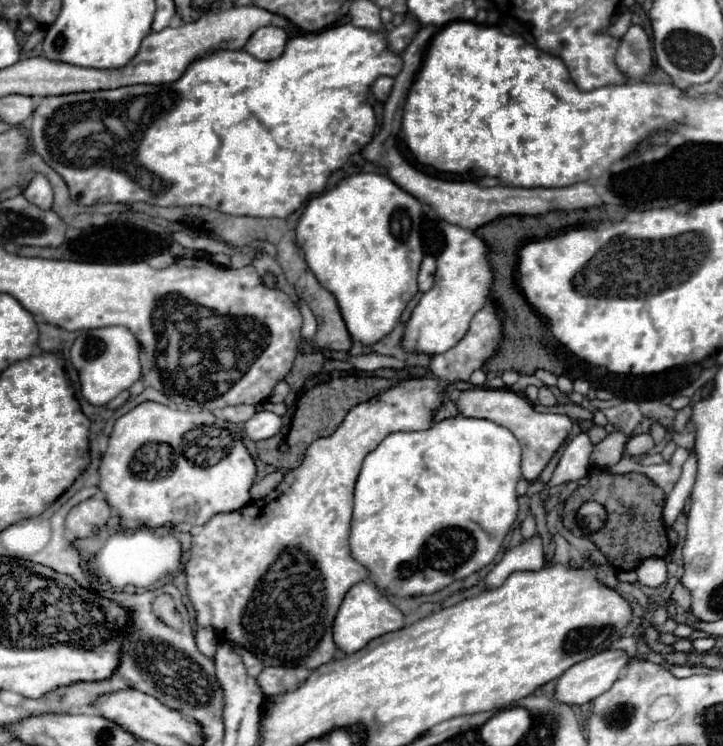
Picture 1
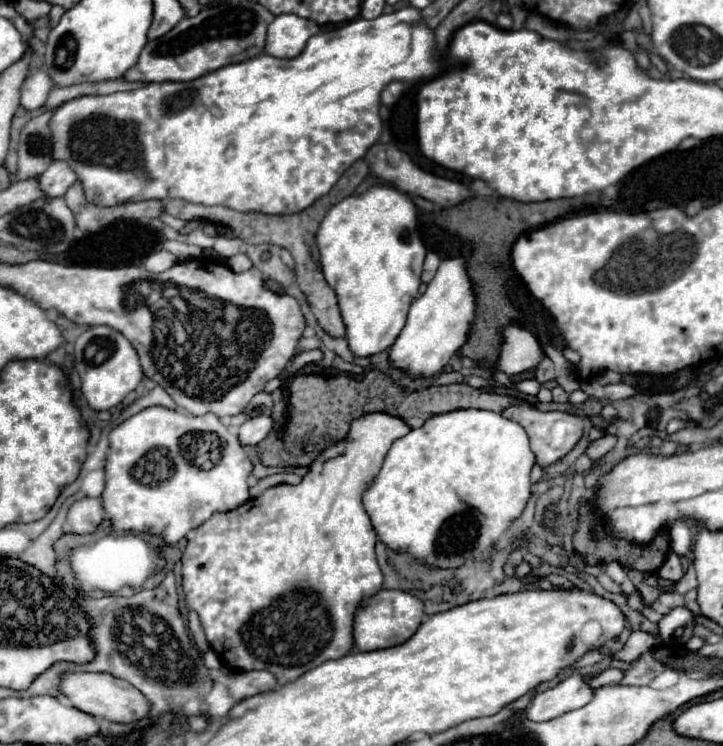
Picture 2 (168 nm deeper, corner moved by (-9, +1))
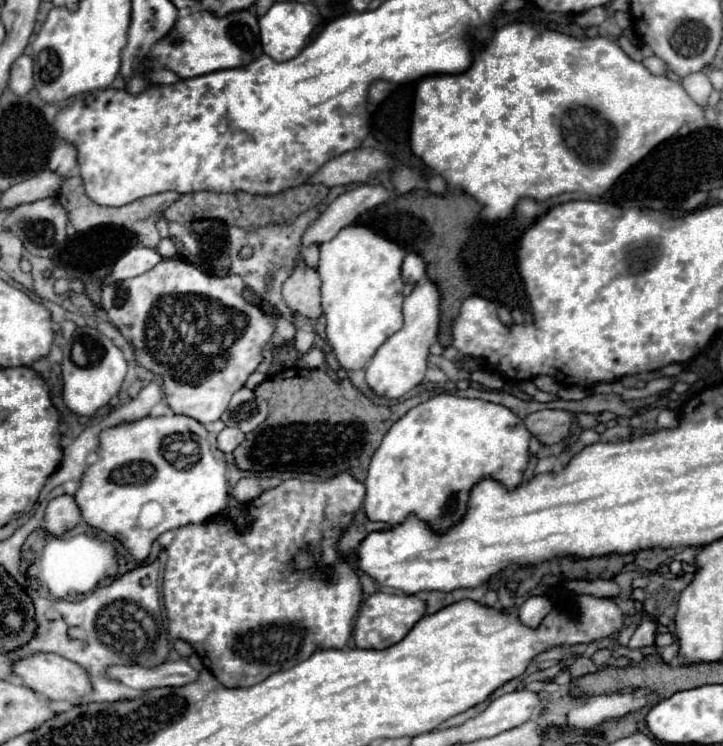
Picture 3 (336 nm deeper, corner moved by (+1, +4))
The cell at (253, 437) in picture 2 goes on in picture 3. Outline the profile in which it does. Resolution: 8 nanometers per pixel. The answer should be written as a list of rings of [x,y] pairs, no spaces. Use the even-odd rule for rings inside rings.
[[[225,427],[219,435],[217,435],[217,443],[221,447],[223,453],[231,453],[237,445],[241,445],[245,439],[245,433],[239,427]]]

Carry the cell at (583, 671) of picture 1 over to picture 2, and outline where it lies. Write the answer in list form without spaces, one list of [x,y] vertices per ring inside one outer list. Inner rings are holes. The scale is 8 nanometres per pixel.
[[[575,674],[559,682],[555,688],[535,694],[535,698],[523,710],[523,714],[531,722],[545,722],[585,706],[591,698],[593,690],[587,686],[587,678]]]

